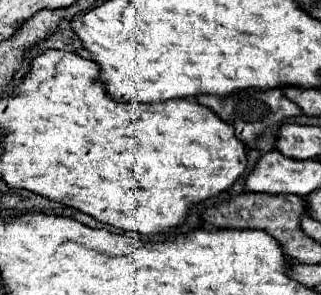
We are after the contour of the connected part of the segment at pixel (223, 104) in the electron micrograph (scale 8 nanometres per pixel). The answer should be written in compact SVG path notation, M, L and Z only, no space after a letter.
M248 88L248 90L240 90L240 92L232 92L228 96L196 96L196 100L202 106L208 106L220 120L224 120L226 124L232 124L236 130L236 138L242 144L248 144L252 140L258 138L258 134L262 134L266 128L276 126L282 122L282 118L292 118L300 114L300 108L290 102L282 88L272 88L272 90L258 90L258 88Z

